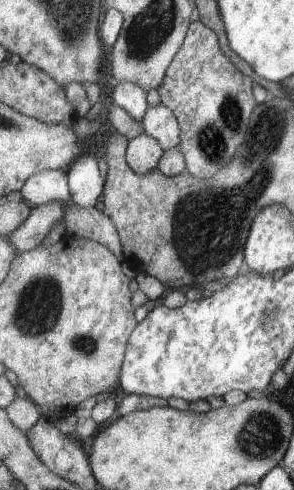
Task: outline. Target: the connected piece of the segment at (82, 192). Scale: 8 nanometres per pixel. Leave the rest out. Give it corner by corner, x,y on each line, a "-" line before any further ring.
94,152
82,155
69,170
72,201
81,207
95,207
106,190
106,177

